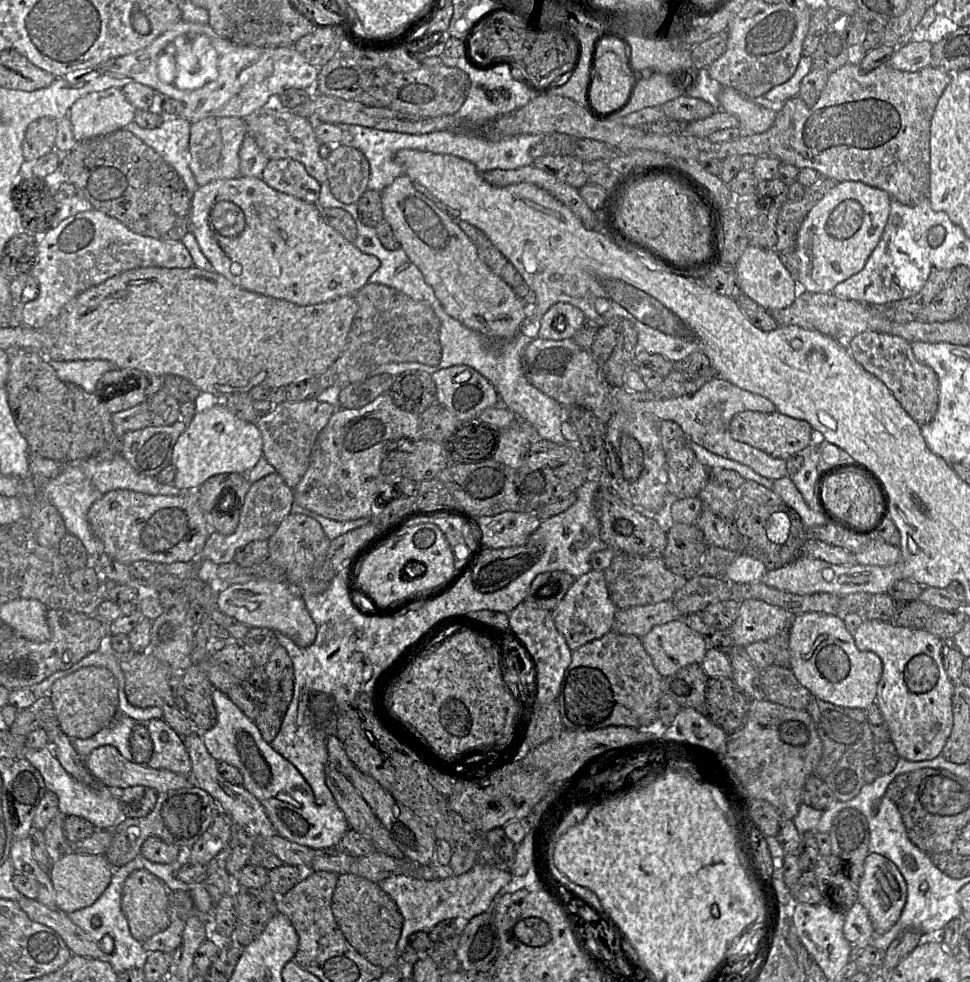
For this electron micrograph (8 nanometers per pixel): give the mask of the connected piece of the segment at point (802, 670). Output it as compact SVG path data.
M819 612L795 615L789 629L789 668L814 699L860 710L876 704L882 661L876 653L857 648L842 615Z

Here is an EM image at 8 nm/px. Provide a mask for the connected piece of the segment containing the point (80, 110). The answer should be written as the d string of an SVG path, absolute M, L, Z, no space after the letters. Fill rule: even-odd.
M109 88L78 99L68 118L78 142L125 128L134 120L136 110L120 88Z

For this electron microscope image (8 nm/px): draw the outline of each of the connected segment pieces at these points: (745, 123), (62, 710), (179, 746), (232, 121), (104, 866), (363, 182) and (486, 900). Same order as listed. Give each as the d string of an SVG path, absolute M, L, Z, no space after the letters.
M731 87L719 93L720 109L738 118L742 134L760 134L774 123L777 112L765 108Z
M87 666L58 679L49 693L61 731L70 739L88 739L108 727L119 713L118 683L101 666Z
M152 719L146 724L153 743L153 753L146 764L153 769L166 769L190 776L191 761L183 737L177 734L164 719Z
M208 117L191 124L189 167L199 186L240 176L239 150L247 134L244 119L237 117Z
M66 852L55 858L48 873L55 891L57 908L68 914L92 905L109 885L114 869L102 854Z
M336 144L326 162L331 193L344 204L357 203L368 189L369 162L359 150Z
M476 863L469 871L433 881L404 875L389 877L378 885L396 903L403 925L397 943L400 956L408 945L408 937L415 932L429 933L438 923L447 919L467 922L474 916L490 911L501 890L511 881L508 869L499 869L485 863Z

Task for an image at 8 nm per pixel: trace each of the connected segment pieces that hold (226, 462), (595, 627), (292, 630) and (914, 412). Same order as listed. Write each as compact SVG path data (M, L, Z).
M205 402L197 411L182 434L178 437L173 451L171 464L175 467L173 485L182 492L195 492L207 479L222 473L247 474L263 456L262 436L257 425L241 420L217 402Z
M591 570L574 581L564 598L552 611L552 617L568 647L574 651L610 632L617 610L609 597L603 571Z
M256 579L243 584L224 585L218 593L218 607L250 628L267 628L289 637L300 647L310 646L317 634L316 624L311 618L302 594L288 582Z
M865 331L846 341L846 346L852 357L866 371L886 385L920 427L932 420L938 408L938 378L931 367L916 359L910 342L897 335Z

